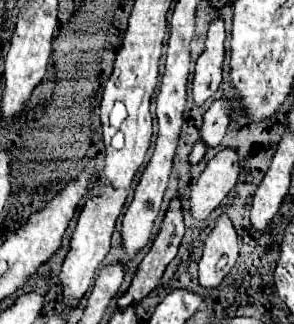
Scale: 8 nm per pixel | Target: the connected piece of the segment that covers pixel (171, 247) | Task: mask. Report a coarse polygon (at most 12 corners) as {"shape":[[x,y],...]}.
{"shape":[[172,198],[156,240],[138,264],[120,308],[158,286],[184,236],[182,202]]}

